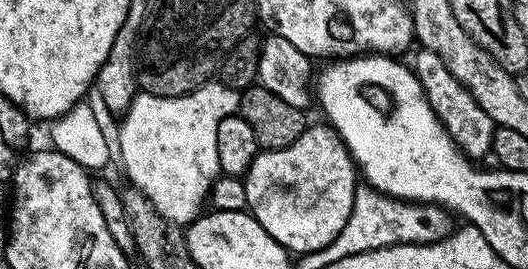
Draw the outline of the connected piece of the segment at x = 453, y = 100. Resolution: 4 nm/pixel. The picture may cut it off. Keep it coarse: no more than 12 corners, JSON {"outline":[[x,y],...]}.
{"outline":[[428,48],[414,71],[434,114],[469,160],[498,125]]}

